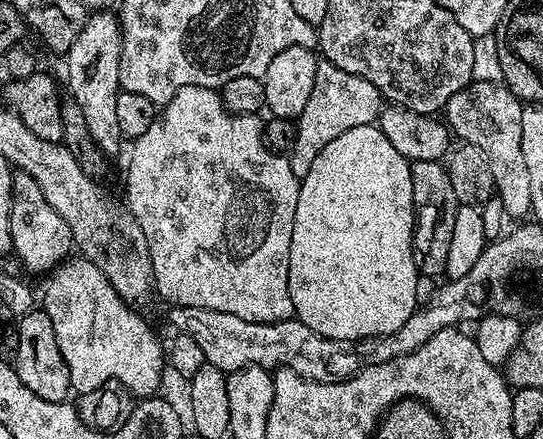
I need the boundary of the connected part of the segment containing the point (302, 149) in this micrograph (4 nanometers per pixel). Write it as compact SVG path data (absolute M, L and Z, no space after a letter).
M322 59L316 67L316 83L312 83L312 95L308 95L308 104L296 119L293 130L294 143L288 150L290 166L298 178L308 175L308 167L316 163L316 155L336 139L336 135L344 135L344 131L352 131L352 127L364 127L377 122L384 108L382 93L368 79L355 73L344 71L332 62Z

